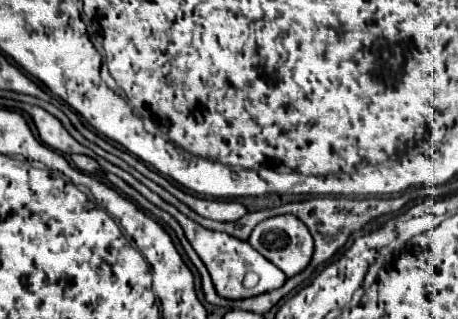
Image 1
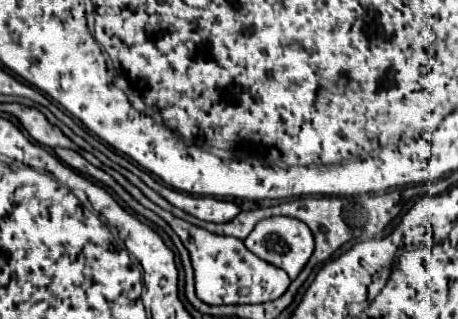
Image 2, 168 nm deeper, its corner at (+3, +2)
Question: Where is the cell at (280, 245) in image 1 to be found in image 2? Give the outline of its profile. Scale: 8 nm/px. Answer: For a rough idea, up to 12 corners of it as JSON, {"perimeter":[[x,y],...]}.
{"perimeter":[[270,217],[244,245],[296,279],[314,251],[294,217]]}

